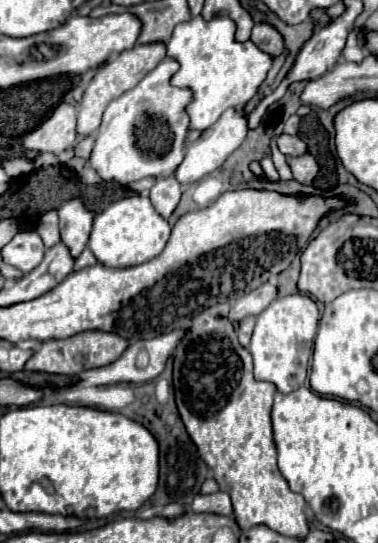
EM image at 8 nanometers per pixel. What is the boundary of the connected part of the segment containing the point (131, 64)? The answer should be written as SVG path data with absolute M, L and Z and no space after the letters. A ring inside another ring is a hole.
M137 44L135 50L125 50L123 54L119 54L115 60L111 62L105 62L103 66L97 68L97 74L93 76L91 84L87 86L85 94L83 94L83 100L79 104L79 114L77 114L77 134L79 136L89 136L89 134L95 134L99 130L99 124L101 124L101 116L107 108L107 104L121 96L125 90L131 90L133 86L137 86L137 82L147 74L151 72L161 60L165 58L165 46L163 44L151 44L151 46L143 46L143 44Z

